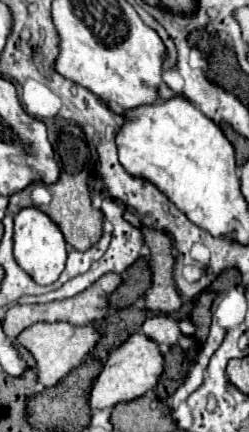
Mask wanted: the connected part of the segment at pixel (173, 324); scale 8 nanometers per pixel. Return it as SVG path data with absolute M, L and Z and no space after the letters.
M153 316L153 318L147 318L141 330L151 340L155 340L161 350L171 348L179 340L179 336L183 334L181 328L179 328L179 322L173 320L173 318L169 318L169 316Z

